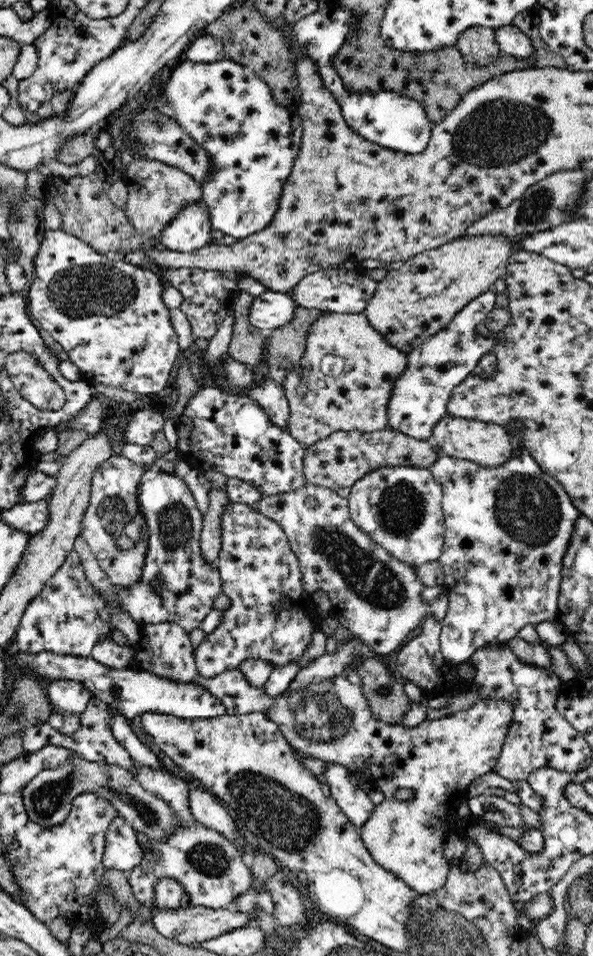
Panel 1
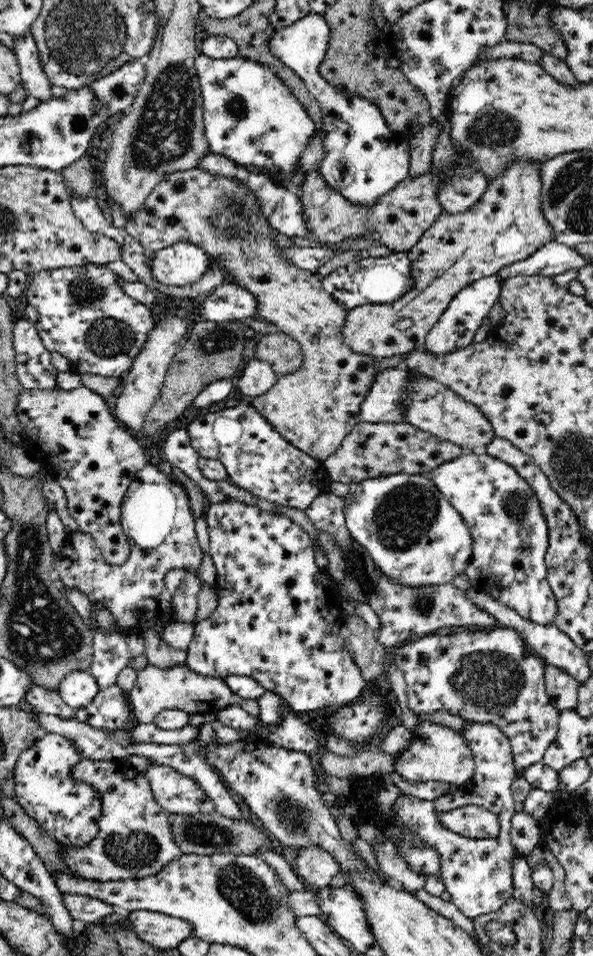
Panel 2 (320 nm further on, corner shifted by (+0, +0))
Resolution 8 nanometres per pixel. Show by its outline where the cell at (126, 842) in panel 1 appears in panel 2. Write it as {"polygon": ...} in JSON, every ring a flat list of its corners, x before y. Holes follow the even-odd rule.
{"polygon":[[80,758,71,768,74,781,90,785,102,801,98,834,83,847,68,847,59,843,61,859,71,874,91,881,116,881,144,878,158,874,166,864,180,858,184,852,174,841,172,825,165,811,154,799,147,778,128,759,112,761]]}

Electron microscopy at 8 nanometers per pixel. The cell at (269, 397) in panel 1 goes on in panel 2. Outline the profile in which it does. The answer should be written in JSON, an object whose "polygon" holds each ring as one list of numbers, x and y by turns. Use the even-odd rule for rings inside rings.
{"polygon":[[256,358,246,362,241,374,237,375,238,387,249,400,268,392,278,378,270,363]]}

